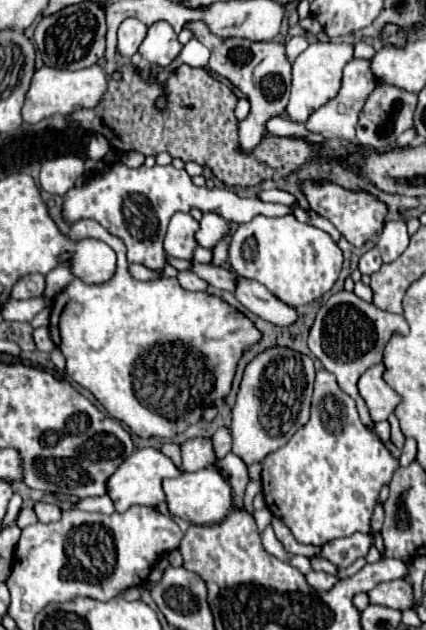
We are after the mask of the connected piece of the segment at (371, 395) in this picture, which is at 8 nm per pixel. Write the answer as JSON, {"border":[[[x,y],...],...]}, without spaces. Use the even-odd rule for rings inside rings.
{"border":[[[375,365],[359,379],[359,395],[365,399],[371,419],[385,421],[399,403],[399,395],[383,381],[383,365]]]}

